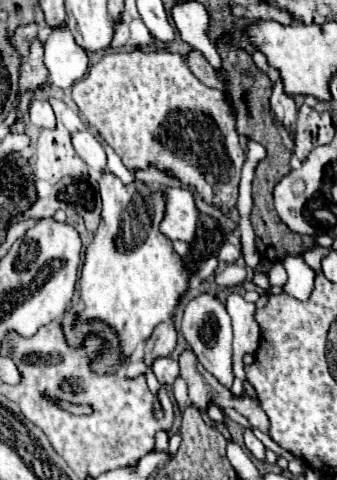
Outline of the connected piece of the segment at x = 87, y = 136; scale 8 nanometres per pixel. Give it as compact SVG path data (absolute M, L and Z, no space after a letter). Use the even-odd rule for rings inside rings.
M78 130L72 134L74 150L80 158L84 158L96 172L102 172L106 168L106 154L104 148L98 144L98 140L88 130Z

